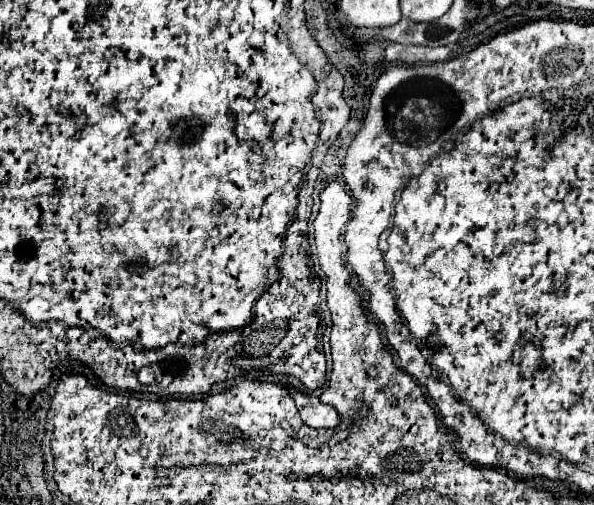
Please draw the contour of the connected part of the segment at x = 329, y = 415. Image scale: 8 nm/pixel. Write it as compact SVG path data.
M294 393L294 403L298 407L298 413L302 421L308 427L320 429L320 427L336 427L340 423L340 417L334 407L320 403L316 395L304 395L304 393Z

